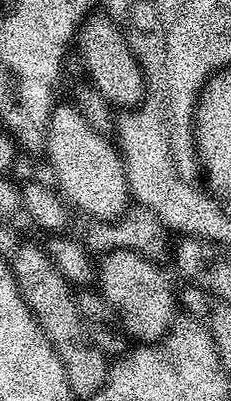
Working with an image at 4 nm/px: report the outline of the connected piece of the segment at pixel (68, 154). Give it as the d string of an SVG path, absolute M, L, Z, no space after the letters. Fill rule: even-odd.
M55 103L46 131L44 155L50 159L50 168L58 179L57 187L68 201L69 207L74 210L79 208L86 218L117 220L131 207L132 197L121 151L107 137L88 126L84 114L80 114L74 103Z

